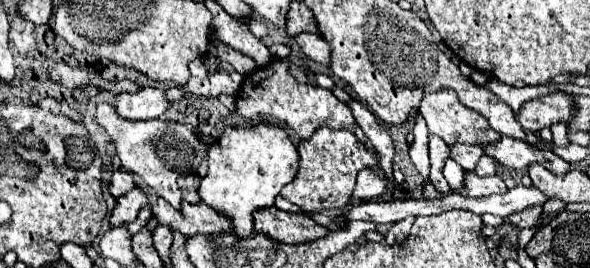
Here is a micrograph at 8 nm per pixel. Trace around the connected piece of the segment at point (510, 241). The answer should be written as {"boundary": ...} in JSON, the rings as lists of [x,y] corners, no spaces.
{"boundary":[[[504,222],[504,224],[498,226],[498,228],[482,226],[480,234],[482,234],[484,240],[498,242],[498,244],[502,244],[502,246],[506,246],[506,248],[512,248],[512,250],[518,248],[518,228],[516,228],[514,224],[510,224],[510,222]]]}

